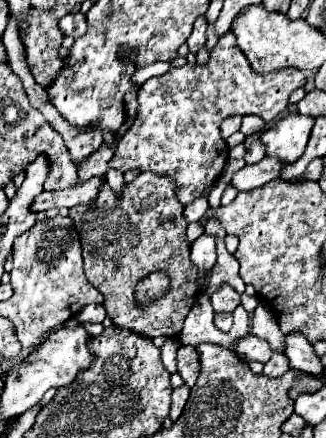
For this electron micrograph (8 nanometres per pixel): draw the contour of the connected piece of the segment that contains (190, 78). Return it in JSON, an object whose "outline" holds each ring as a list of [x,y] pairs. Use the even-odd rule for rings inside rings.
{"outline":[[[228,31],[212,49],[210,61],[206,65],[190,65],[184,67],[172,67],[162,77],[148,79],[140,91],[138,91],[138,117],[134,119],[134,125],[124,133],[124,137],[116,143],[116,153],[110,159],[110,169],[118,171],[152,171],[162,177],[170,177],[174,181],[176,197],[186,207],[192,203],[198,195],[202,195],[204,187],[220,177],[224,163],[228,159],[228,147],[222,141],[220,123],[230,115],[258,115],[264,121],[276,119],[288,105],[288,97],[294,89],[304,87],[306,77],[298,69],[276,69],[266,75],[258,75],[250,63],[246,61],[246,55],[238,49],[236,37]]]}

